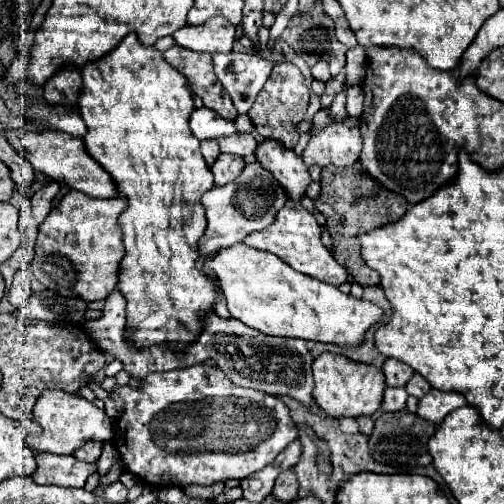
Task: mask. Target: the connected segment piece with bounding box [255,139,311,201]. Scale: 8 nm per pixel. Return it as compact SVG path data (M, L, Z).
M263 139L257 145L255 157L285 187L291 199L297 201L305 195L305 189L311 183L311 177L309 177L307 165L293 149L287 149L275 143L275 139Z

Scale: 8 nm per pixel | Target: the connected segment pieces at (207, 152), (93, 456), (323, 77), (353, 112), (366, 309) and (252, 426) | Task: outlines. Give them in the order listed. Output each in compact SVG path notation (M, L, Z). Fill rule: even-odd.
M209 139L209 141L203 141L201 143L201 151L203 151L203 157L205 157L205 161L207 161L207 165L211 167L213 163L215 163L215 159L219 157L219 143L215 141L215 139Z
M87 441L79 451L75 451L73 455L79 459L79 461L87 461L87 463L95 463L101 455L101 447L103 443L99 441Z
M319 61L319 63L317 63L313 69L311 69L311 75L313 75L317 81L323 81L323 83L331 81L329 67L327 67L327 63L325 63L325 61Z
M359 85L343 87L347 93L347 113L351 117L359 117L363 111L363 89Z
M237 243L215 253L205 259L205 267L217 273L231 317L265 335L299 337L355 347L363 341L365 331L383 319L381 307L345 295L335 285L307 277L283 263L277 255L247 247L245 243Z
M215 365L151 373L139 389L115 385L107 393L123 403L113 439L115 449L127 471L155 489L245 479L271 465L297 437L289 409L279 397L237 387Z

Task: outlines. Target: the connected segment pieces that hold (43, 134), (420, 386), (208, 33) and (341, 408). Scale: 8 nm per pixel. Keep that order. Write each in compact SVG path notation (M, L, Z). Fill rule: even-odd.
M17 129L17 131L5 131L7 139L11 139L13 147L31 163L31 167L39 173L45 173L47 177L55 181L67 183L71 189L87 193L91 197L119 197L119 191L115 187L115 181L91 155L87 155L83 141L75 139L69 133L61 131L29 131L29 129Z
M415 373L413 377L411 377L411 381L407 383L407 393L409 395L413 395L413 397L417 397L417 399L421 399L429 389L431 389L431 385L429 385L429 381L423 377L423 375L419 375L419 373Z
M211 17L203 25L185 25L173 33L177 45L191 51L205 53L229 53L235 43L235 25L223 17Z
M321 353L313 363L313 377L315 377L315 391L313 397L317 405L329 417L361 417L373 415L381 409L383 391L385 391L385 375L381 369L369 363L353 361L339 353Z

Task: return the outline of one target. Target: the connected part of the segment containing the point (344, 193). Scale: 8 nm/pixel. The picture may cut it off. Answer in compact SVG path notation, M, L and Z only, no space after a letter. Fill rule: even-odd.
M357 161L351 167L339 169L339 167L325 167L321 171L321 195L315 199L315 207L323 213L329 233L331 233L331 251L335 259L349 269L353 279L359 285L379 285L379 273L369 269L367 265L361 265L359 245L357 245L357 233L367 233L379 225L393 223L401 219L409 207L407 199L403 195L395 195L395 191L387 191L385 187L379 187L375 179L371 179Z

